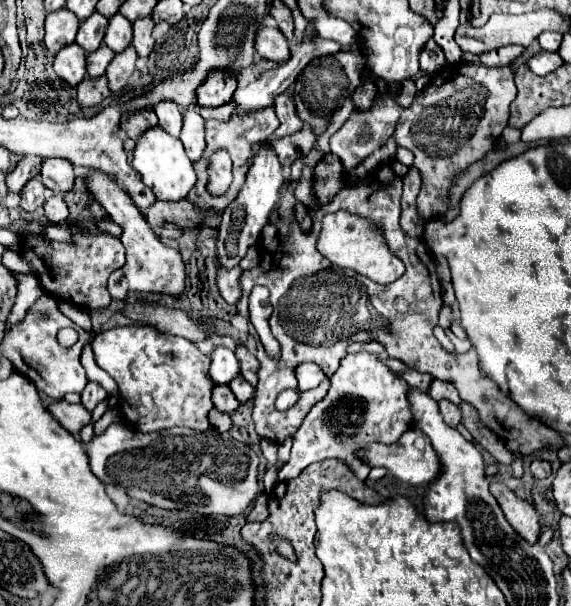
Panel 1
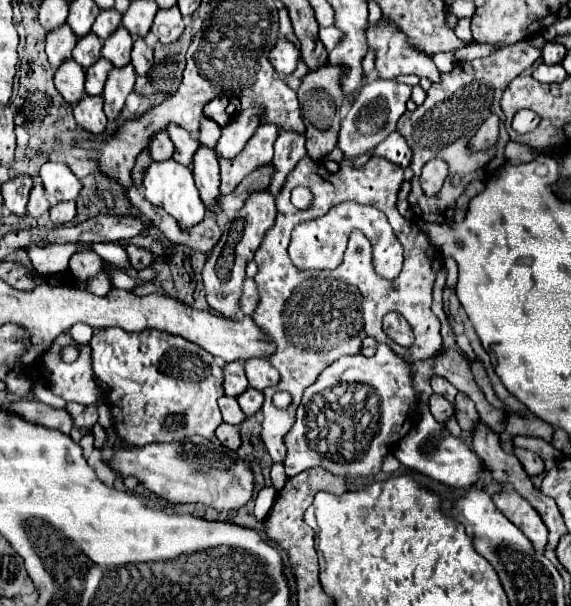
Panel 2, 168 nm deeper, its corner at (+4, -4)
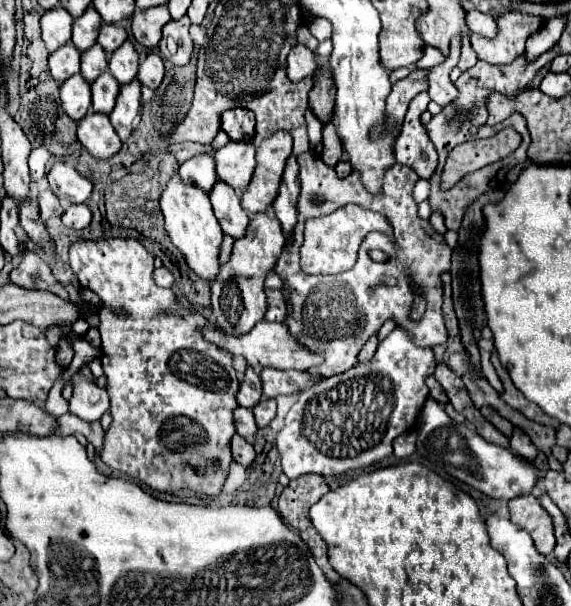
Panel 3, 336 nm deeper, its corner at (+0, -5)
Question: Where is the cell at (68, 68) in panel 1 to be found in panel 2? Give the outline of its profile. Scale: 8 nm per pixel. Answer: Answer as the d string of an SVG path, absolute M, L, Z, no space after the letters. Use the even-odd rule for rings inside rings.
M65 60L55 70L55 88L71 104L75 104L85 94L83 80L85 80L85 70L75 60Z

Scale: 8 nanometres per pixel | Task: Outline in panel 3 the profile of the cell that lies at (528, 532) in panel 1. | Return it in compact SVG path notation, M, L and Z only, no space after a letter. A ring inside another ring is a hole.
M525 495L509 501L509 513L511 513L511 521L533 537L535 547L543 555L549 555L553 551L555 535L553 535L551 517L533 495Z

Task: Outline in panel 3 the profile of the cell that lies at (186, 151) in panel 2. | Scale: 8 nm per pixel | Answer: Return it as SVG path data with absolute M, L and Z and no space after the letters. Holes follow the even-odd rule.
M197 155L189 161L185 161L179 167L179 175L185 185L195 185L195 187L203 189L207 195L211 193L213 185L217 183L217 173L215 173L211 155Z

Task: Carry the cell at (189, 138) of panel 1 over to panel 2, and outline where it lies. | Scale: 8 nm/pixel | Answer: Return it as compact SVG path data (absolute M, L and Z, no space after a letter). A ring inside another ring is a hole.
M199 144L195 154L193 154L193 178L195 178L195 186L201 194L201 200L209 206L209 208L217 208L215 206L215 198L219 196L219 168L217 168L217 154L213 148Z

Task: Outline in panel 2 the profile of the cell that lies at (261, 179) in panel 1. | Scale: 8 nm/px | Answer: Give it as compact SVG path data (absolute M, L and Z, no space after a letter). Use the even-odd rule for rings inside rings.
M259 190L259 192L249 194L249 198L245 200L243 208L235 214L235 218L223 226L223 236L215 244L213 252L209 254L205 262L203 284L207 292L207 302L211 308L215 308L227 318L233 318L233 314L237 312L237 300L241 294L243 278L245 278L245 266L249 260L253 260L253 254L259 248L265 232L273 226L275 214L277 214L275 198L269 190Z

